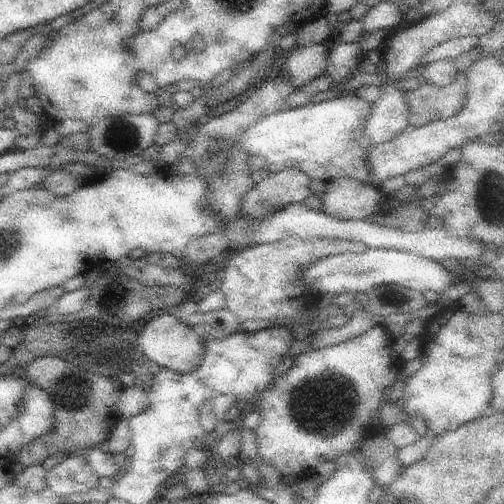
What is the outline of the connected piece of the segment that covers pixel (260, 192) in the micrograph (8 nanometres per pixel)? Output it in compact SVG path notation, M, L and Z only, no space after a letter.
M285 168L254 185L242 200L238 216L262 220L288 204L302 204L312 194L310 177L302 170Z

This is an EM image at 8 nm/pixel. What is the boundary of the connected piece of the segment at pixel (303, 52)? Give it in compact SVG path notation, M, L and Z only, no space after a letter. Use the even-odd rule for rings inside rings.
M326 43L292 47L284 73L294 89L311 90L312 81L325 73L329 46Z

